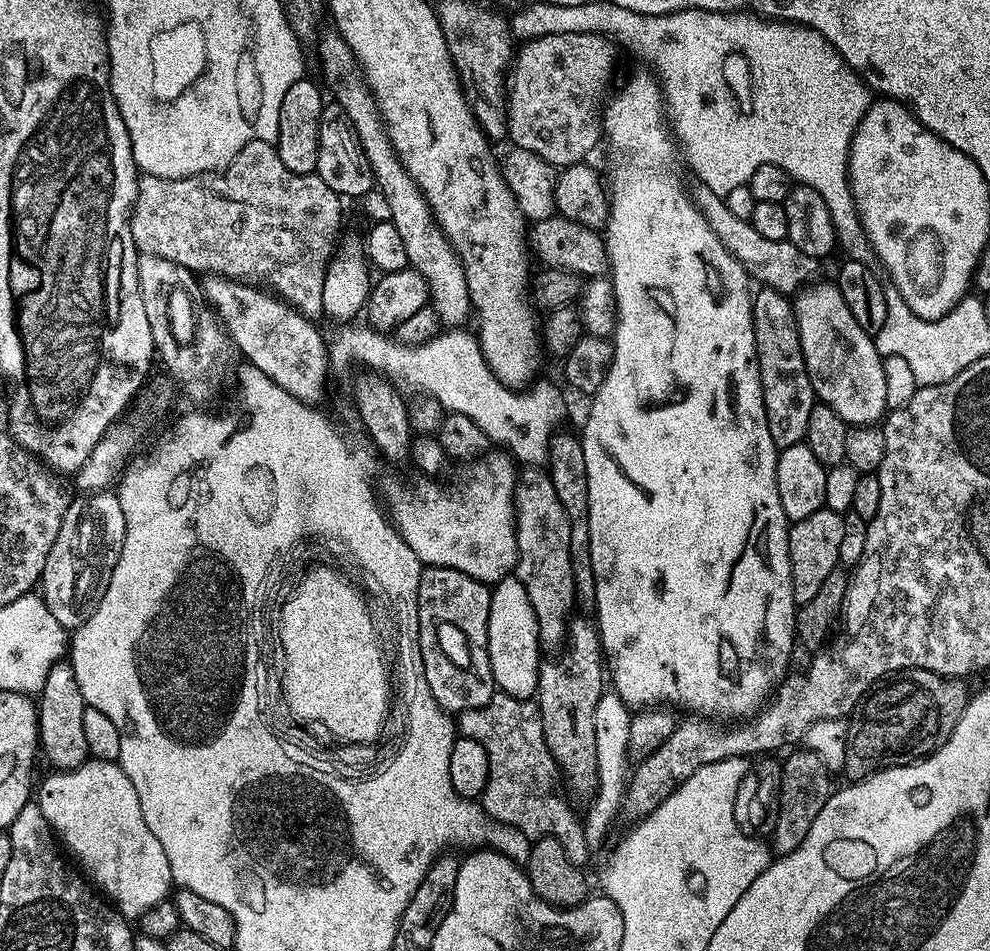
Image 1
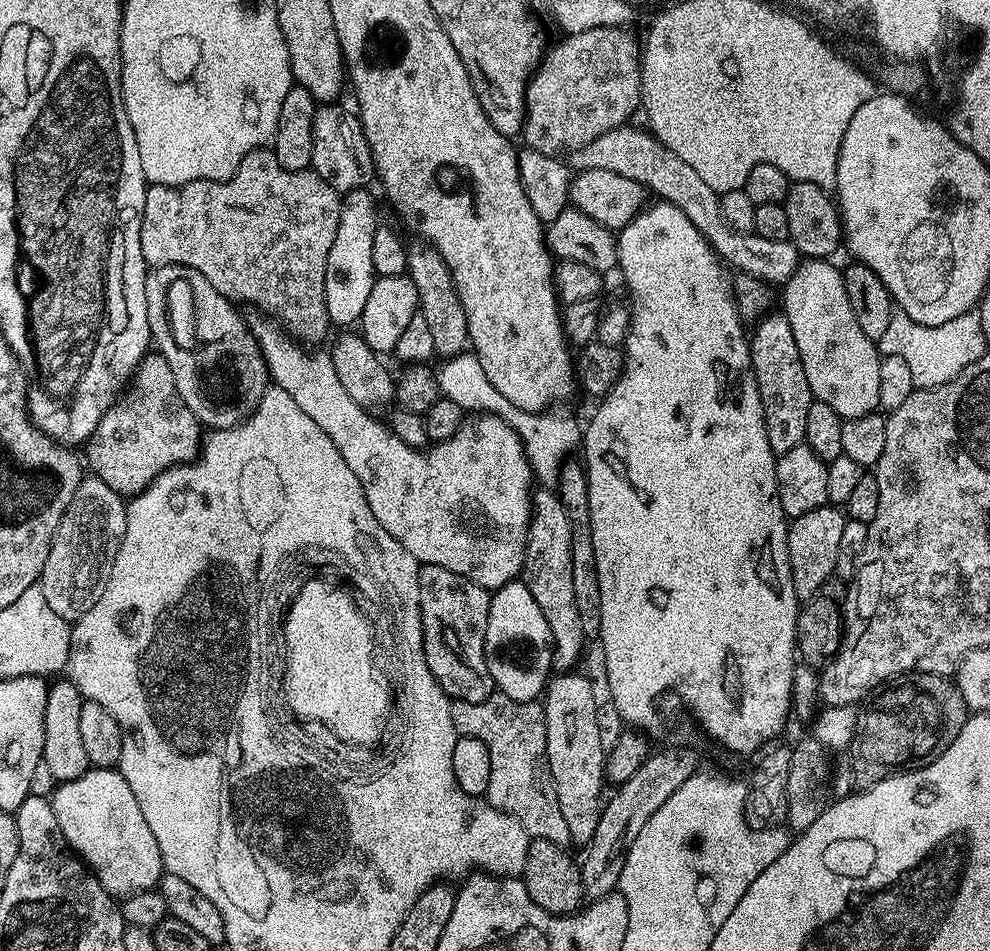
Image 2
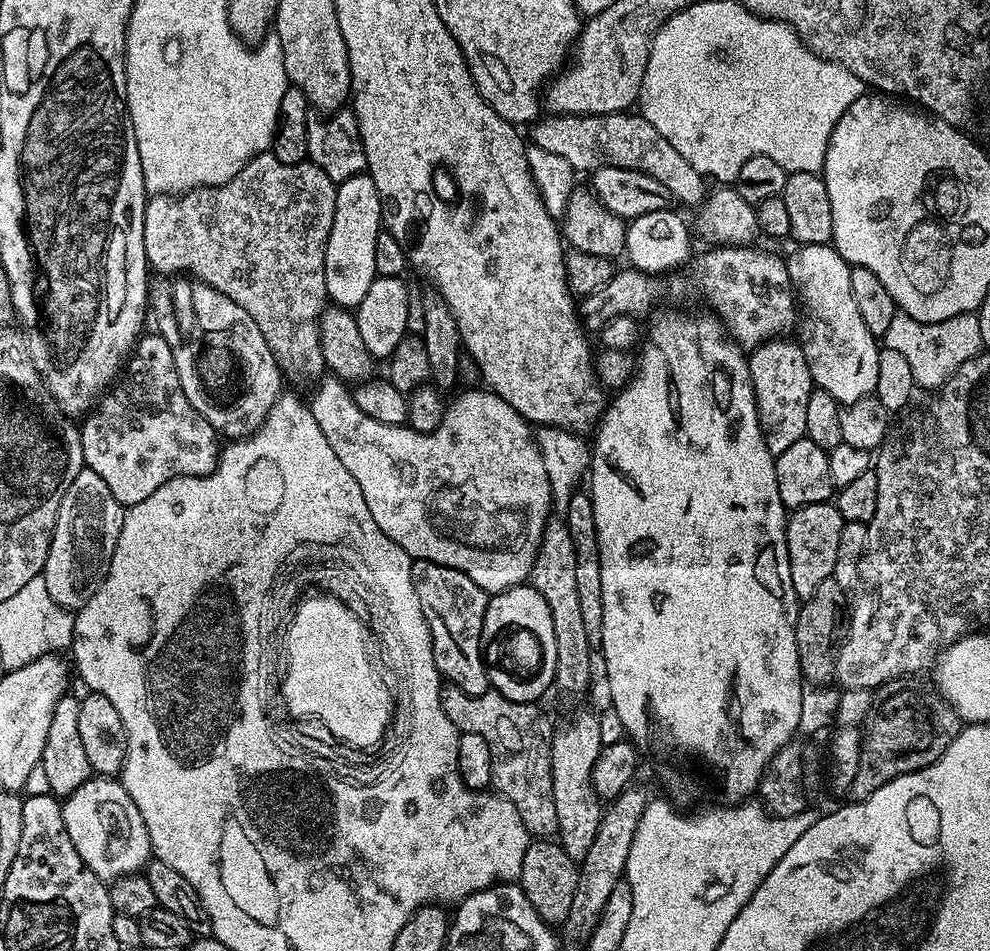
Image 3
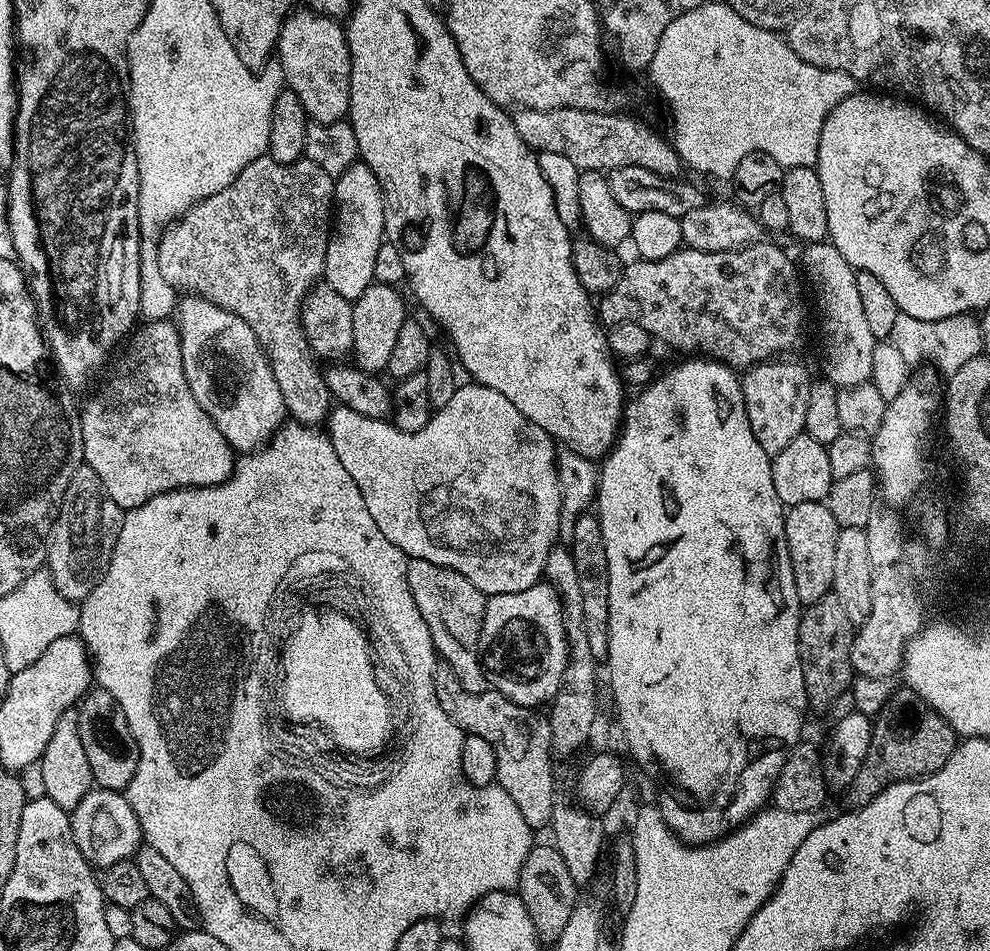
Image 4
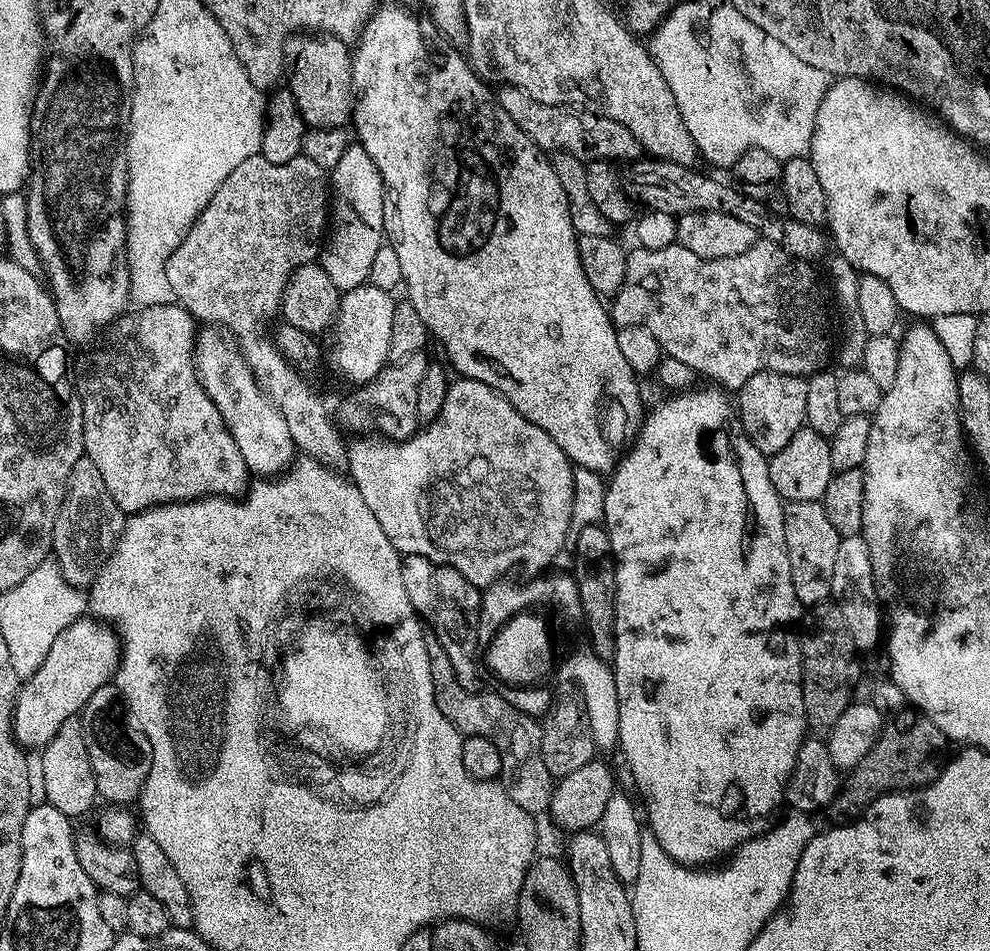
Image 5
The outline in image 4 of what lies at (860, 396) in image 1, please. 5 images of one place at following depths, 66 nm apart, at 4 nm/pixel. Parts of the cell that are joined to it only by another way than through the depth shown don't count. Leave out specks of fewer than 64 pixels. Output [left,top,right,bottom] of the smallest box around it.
[802,242,877,389]

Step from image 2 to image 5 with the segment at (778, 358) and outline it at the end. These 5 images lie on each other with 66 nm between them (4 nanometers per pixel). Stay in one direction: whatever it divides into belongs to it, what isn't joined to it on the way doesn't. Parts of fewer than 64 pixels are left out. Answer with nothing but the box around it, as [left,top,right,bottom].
[739,372,807,458]

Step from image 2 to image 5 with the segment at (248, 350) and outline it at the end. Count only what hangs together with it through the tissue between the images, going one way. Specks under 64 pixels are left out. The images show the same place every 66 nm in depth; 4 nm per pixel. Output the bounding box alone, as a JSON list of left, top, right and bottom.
[196,326,298,478]

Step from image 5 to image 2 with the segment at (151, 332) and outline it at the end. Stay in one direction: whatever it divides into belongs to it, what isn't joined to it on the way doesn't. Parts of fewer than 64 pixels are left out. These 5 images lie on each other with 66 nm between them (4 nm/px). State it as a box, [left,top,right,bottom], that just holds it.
[86,350,201,498]

